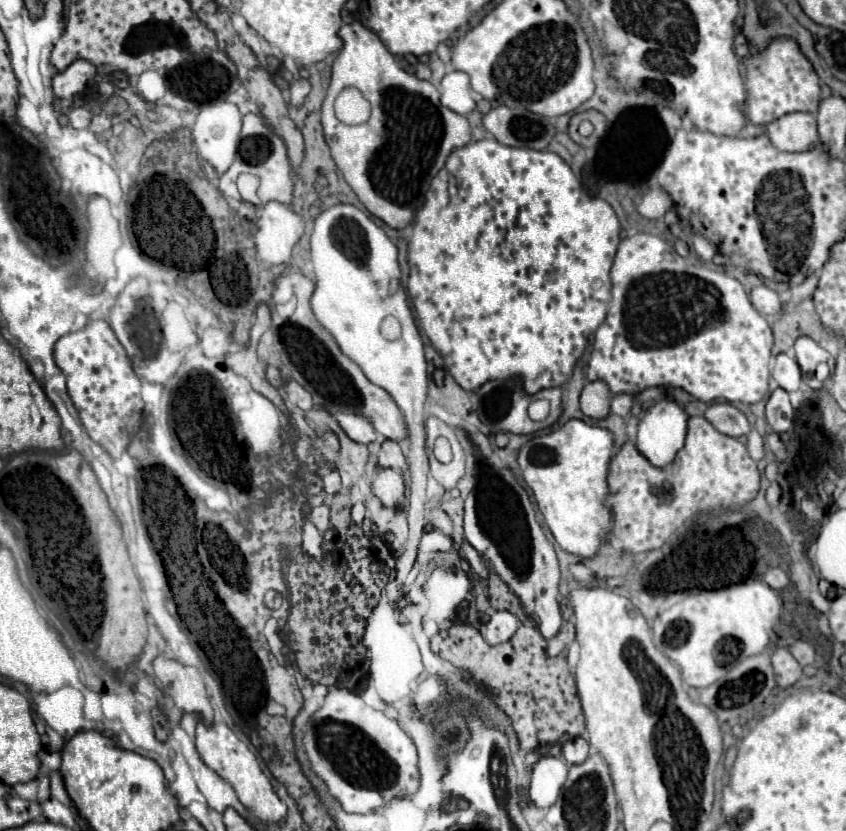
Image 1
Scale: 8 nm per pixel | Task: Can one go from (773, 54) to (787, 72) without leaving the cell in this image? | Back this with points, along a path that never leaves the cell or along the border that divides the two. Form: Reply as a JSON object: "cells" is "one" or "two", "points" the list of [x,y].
{"cells":"one","points":[[780,65]]}

